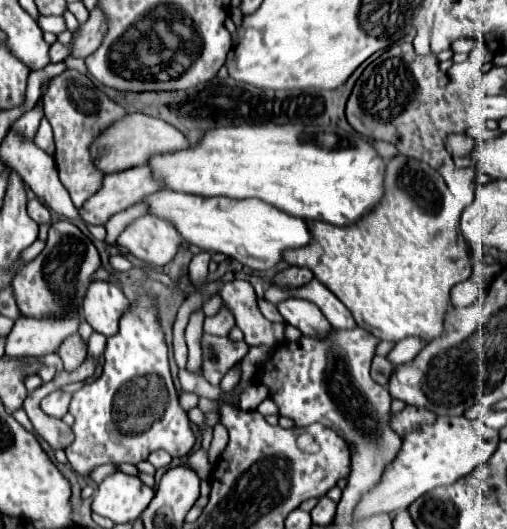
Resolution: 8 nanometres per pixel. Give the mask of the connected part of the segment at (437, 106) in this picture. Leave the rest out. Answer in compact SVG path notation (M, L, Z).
M399 40L399 42L391 44L387 50L383 50L363 70L363 74L355 82L355 88L353 88L353 92L347 100L347 108L345 108L347 122L361 136L391 142L399 148L401 154L405 154L409 158L425 160L431 168L441 170L441 174L447 176L447 174L455 172L457 166L453 162L453 154L447 150L445 140L449 134L463 134L467 130L467 120L463 116L459 102L449 102L449 98L447 98L447 86L449 86L449 78L439 70L439 64L433 56L421 58L413 52L411 44Z

